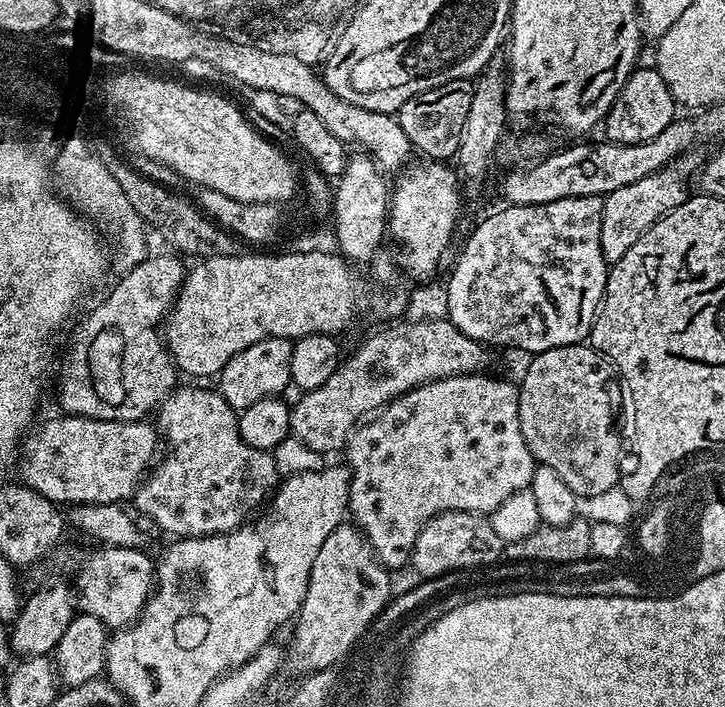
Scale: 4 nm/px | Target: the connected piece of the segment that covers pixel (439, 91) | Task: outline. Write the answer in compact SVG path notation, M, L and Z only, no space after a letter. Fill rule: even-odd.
M456 79L434 90L424 91L401 106L396 117L415 151L421 151L427 159L436 162L453 159L459 153L474 88L472 80Z

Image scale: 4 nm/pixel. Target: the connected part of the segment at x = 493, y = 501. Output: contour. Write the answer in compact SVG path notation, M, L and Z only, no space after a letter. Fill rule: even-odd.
M488 374L444 376L440 380L431 380L428 384L411 388L406 394L402 394L398 399L384 405L379 412L375 413L367 422L361 423L352 433L346 445L346 453L348 452L346 464L352 473L352 485L348 491L350 516L356 527L363 532L364 537L370 542L370 546L376 551L376 557L385 568L395 570L395 568L402 567L403 564L405 567L411 561L418 534L426 526L426 522L440 512L491 514L495 508L502 507L511 496L515 496L517 492L525 491L531 485L536 473L537 462L526 446L526 438L522 436L520 407L518 406L519 387L511 379L508 379L509 381L495 380L492 376L484 375Z

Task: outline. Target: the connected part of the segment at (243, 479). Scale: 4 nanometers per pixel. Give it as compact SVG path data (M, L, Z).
M177 387L160 405L159 416L159 435L163 443L165 440L173 448L173 452L165 460L163 457L149 471L144 483L136 490L134 505L136 504L142 515L149 516L162 531L169 532L169 537L217 536L220 532L232 532L269 499L270 493L278 484L272 453L244 442L237 409L228 405L219 390L212 389L211 392L208 388Z

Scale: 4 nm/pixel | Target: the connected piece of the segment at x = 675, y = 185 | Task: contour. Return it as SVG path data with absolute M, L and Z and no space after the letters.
M672 166L662 168L659 172L650 174L646 178L638 178L638 182L630 182L630 186L622 186L622 190L614 190L609 196L603 197L604 209L600 237L602 238L602 254L608 259L609 265L619 262L622 254L626 254L626 250L630 250L630 246L634 246L634 242L638 242L638 238L642 238L642 234L650 230L650 226L654 226L654 222L658 222L661 216L682 206L682 202L688 199L690 189L682 181L676 180L674 169L675 167Z

